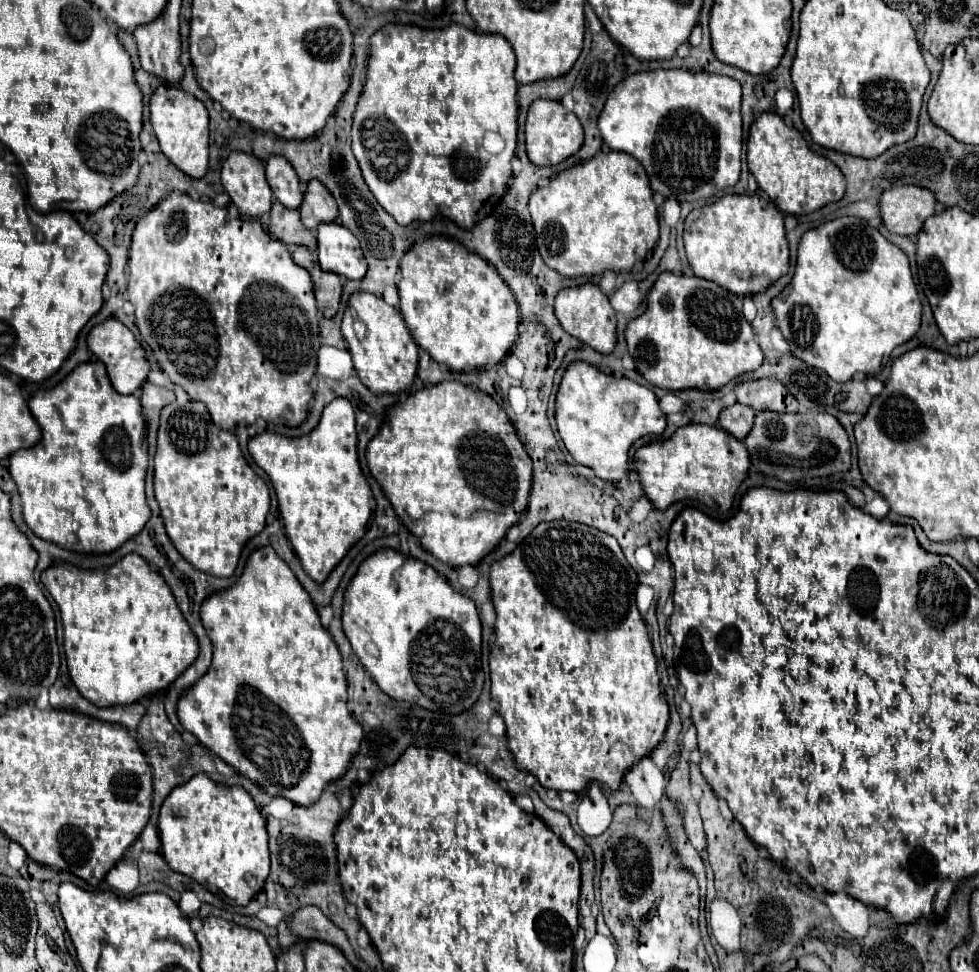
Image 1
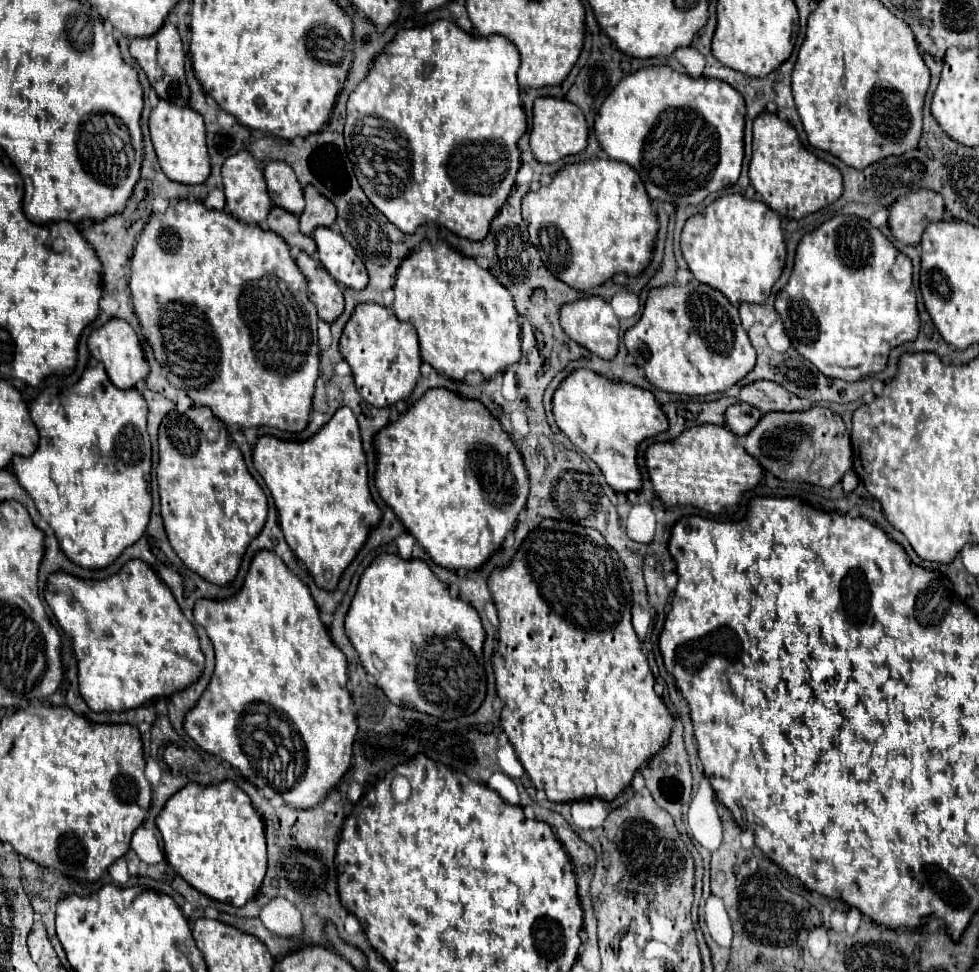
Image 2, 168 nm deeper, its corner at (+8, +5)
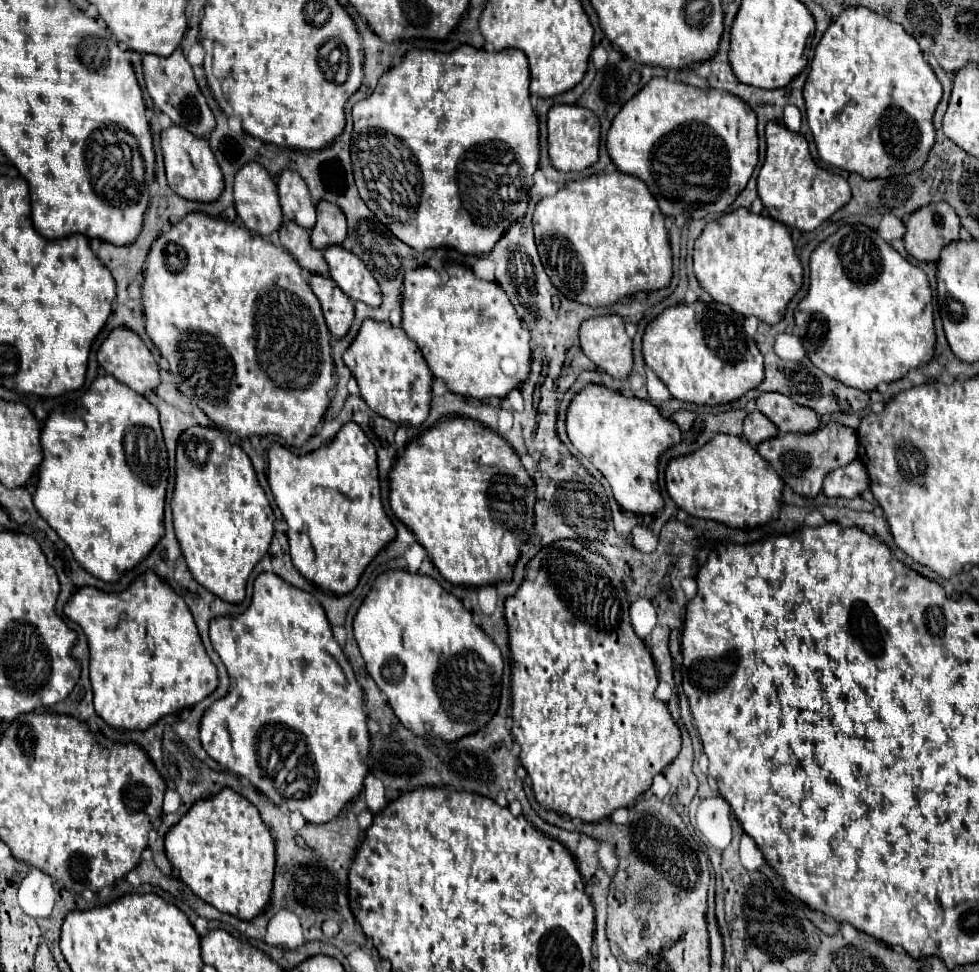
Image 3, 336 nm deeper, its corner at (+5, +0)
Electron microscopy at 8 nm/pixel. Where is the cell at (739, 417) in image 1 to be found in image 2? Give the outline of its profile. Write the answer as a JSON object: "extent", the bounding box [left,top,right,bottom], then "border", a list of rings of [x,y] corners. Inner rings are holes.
{"extent":[726,402,762,436],"border":[[[738,402],[726,410],[726,426],[736,436],[746,436],[758,424],[758,418],[762,418],[762,412],[746,402]]]}

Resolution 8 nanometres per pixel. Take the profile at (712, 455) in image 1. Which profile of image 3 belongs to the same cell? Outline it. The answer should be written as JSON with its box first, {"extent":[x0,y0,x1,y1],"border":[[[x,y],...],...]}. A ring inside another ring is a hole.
{"extent":[665,433,783,527],"border":[[[719,433],[697,453],[671,459],[665,487],[675,505],[693,517],[715,519],[729,527],[757,527],[779,515],[783,481],[747,441]]]}

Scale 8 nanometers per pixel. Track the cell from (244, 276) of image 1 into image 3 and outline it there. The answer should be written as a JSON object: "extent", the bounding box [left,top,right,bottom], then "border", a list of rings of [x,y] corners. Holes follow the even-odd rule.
{"extent":[143,213,335,447],"border":[[[187,213],[177,225],[173,225],[167,233],[161,233],[157,241],[153,241],[147,261],[145,261],[145,271],[143,271],[143,313],[145,313],[145,329],[149,339],[155,343],[159,349],[161,357],[169,361],[169,373],[173,375],[173,381],[179,385],[179,389],[191,397],[199,409],[221,429],[235,433],[237,437],[263,437],[263,435],[279,435],[283,437],[289,445],[301,447],[319,427],[325,409],[329,407],[329,389],[335,387],[333,379],[333,357],[331,357],[331,341],[329,341],[329,329],[323,319],[321,303],[307,285],[301,267],[293,259],[293,255],[285,247],[277,247],[271,241],[267,241],[261,235],[249,233],[243,225],[225,221],[225,219],[215,219],[205,213]]]}

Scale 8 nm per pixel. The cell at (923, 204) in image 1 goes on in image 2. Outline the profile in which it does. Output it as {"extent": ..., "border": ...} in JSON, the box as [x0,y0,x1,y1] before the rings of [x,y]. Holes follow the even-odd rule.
{"extent":[888,190,944,246],"border":[[[918,190],[896,200],[890,206],[888,226],[896,240],[916,246],[922,240],[926,224],[944,218],[944,198],[932,190]]]}

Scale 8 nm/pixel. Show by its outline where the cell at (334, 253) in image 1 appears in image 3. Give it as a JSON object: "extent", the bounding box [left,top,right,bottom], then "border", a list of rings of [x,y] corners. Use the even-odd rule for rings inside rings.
{"extent":[323,245,381,307],"border":[[[329,245],[323,249],[325,261],[329,265],[331,279],[341,287],[341,291],[353,301],[363,301],[371,307],[381,303],[381,291],[365,263],[341,245]]]}

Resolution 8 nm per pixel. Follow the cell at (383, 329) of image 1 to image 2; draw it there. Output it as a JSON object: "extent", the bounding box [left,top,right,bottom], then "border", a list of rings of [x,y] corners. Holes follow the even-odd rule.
{"extent":[340,304,420,408],"border":[[[358,304],[340,338],[340,354],[350,364],[360,396],[376,408],[410,398],[420,378],[420,348],[414,326],[398,320],[380,304]]]}

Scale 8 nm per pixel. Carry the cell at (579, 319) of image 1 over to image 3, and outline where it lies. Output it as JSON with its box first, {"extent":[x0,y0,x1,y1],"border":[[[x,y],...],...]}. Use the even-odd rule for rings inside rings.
{"extent":[579,315,633,379],"border":[[[619,315],[591,317],[579,331],[583,353],[615,379],[625,379],[633,367],[631,339]]]}

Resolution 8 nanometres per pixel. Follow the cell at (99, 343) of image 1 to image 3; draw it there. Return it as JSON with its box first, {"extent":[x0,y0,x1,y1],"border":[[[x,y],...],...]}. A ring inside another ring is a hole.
{"extent":[97,327,159,395],"border":[[[117,327],[107,335],[97,351],[97,361],[109,375],[113,375],[119,383],[127,385],[139,395],[145,395],[159,385],[159,367],[155,363],[155,357],[145,347],[145,343],[127,327]]]}

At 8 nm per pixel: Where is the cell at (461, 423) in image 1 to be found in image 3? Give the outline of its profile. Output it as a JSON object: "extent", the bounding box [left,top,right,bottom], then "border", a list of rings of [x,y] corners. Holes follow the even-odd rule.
{"extent":[389,417,535,587],"border":[[[443,417],[399,453],[389,473],[393,513],[413,531],[429,559],[449,583],[471,587],[509,581],[519,557],[519,545],[533,529],[535,485],[515,449],[493,429],[475,419]]]}

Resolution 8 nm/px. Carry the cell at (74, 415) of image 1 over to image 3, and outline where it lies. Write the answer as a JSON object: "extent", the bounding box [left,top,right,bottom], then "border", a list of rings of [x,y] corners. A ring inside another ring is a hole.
{"extent":[33,375,167,581],"border":[[[111,375],[97,377],[83,403],[73,411],[55,409],[43,423],[41,447],[45,459],[37,471],[33,503],[41,517],[69,545],[79,565],[103,581],[117,581],[119,575],[135,567],[163,537],[163,505],[167,489],[167,453],[159,427],[157,409]]]}

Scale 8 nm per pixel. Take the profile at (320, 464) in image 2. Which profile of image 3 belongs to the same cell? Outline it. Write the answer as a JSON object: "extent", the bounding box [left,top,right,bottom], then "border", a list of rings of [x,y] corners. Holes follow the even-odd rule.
{"extent":[267,421,395,595],"border":[[[355,421],[345,423],[331,443],[307,455],[293,455],[285,447],[273,445],[267,453],[267,481],[275,503],[289,525],[287,539],[293,565],[303,577],[329,593],[345,595],[353,591],[369,561],[395,539],[395,527],[381,505],[375,449],[369,445],[369,439],[361,433],[361,427]]]}

